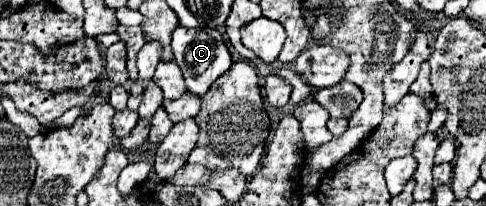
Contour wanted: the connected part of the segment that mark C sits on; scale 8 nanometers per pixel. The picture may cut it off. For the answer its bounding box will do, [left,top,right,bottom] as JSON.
[171,26,233,96]

